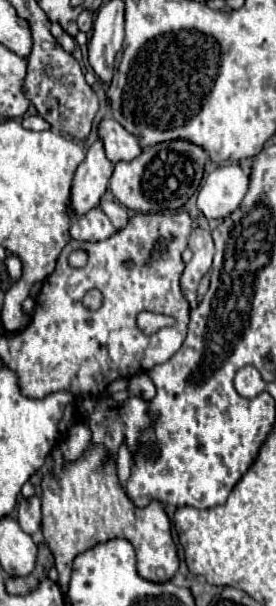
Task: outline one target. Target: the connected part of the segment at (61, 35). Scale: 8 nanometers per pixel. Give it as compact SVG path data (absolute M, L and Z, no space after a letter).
M54 22L54 24L52 24L52 32L54 32L54 38L56 38L56 42L58 42L58 44L60 44L60 46L62 46L66 52L72 52L72 50L76 48L76 42L74 42L74 38L72 38L70 34L66 34L58 22Z

